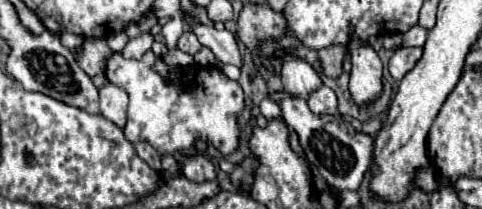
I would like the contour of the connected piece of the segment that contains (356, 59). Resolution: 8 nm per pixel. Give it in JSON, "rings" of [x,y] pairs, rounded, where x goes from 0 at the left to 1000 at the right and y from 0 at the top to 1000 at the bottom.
{"rings":[[[732,177],[728,234],[728,388],[724,388],[724,445],[737,502],[761,512],[774,502],[790,445],[795,445],[795,321],[786,263],[757,225],[753,196],[741,196]]]}

